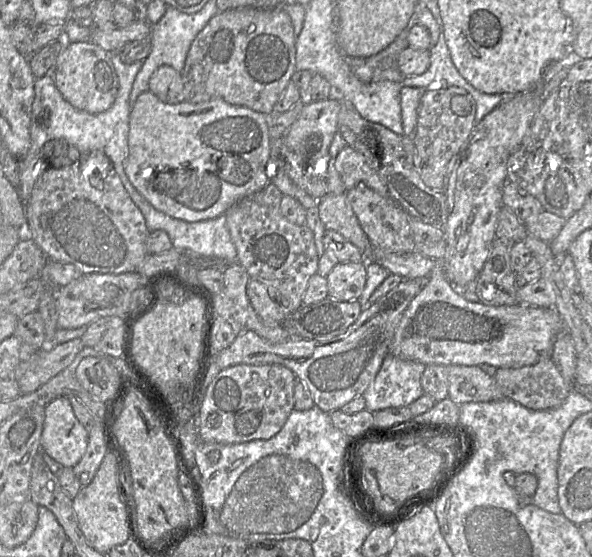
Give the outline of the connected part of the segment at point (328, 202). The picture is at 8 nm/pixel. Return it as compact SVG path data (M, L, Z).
M329 194L317 200L319 218L325 229L342 235L359 248L365 263L373 262L373 245L363 231L346 194Z

